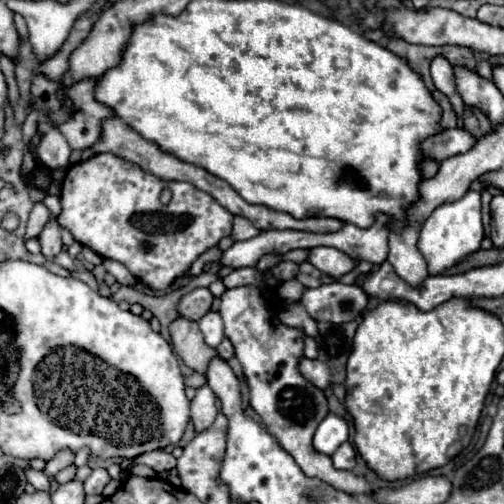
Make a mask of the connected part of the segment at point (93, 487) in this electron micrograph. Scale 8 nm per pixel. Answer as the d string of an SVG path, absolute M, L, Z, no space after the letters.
M95 469L87 481L83 483L85 485L85 495L101 495L103 493L103 487L109 483L109 475L105 469Z

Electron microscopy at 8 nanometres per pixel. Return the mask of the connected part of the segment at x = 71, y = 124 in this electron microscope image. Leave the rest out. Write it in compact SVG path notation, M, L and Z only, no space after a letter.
M83 79L69 89L73 99L73 115L67 123L59 125L59 131L69 141L71 149L93 147L103 133L103 121L113 117L113 109L95 99L97 83L93 79Z

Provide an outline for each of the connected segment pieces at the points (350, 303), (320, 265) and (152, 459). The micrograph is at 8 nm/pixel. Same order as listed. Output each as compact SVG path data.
M333 281L317 289L307 289L301 303L315 321L341 325L357 319L367 309L367 295L359 285Z
M313 247L309 253L309 263L333 279L343 277L357 265L353 257L335 247Z
M157 449L157 451L143 453L143 455L135 457L133 463L135 463L135 465L139 465L139 463L141 463L141 465L149 465L149 467L155 469L157 473L161 473L161 471L171 471L171 469L177 465L177 459L175 459L169 451Z

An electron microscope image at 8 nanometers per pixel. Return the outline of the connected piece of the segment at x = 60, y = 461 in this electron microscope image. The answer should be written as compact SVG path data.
M65 449L65 451L57 453L57 457L53 457L53 459L51 459L51 461L45 465L43 473L45 473L47 477L53 477L53 475L57 475L61 469L69 467L71 463L73 463L73 453L69 453L69 451Z

